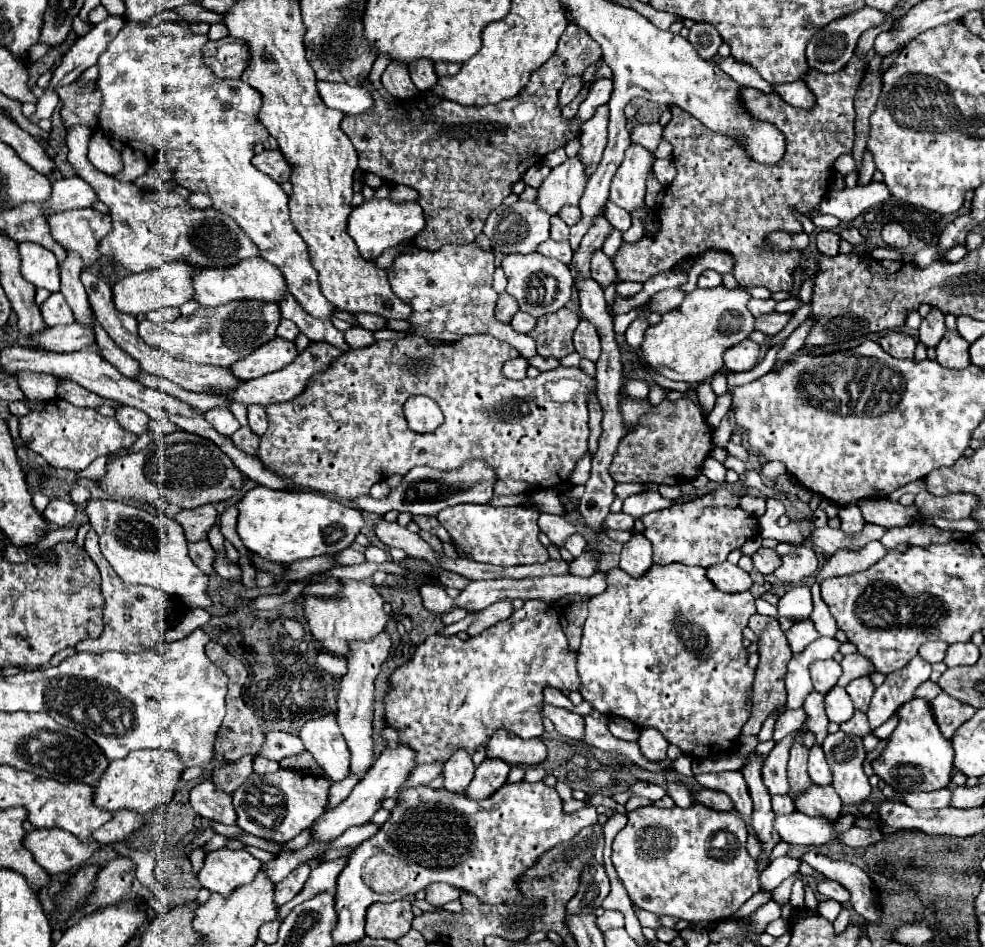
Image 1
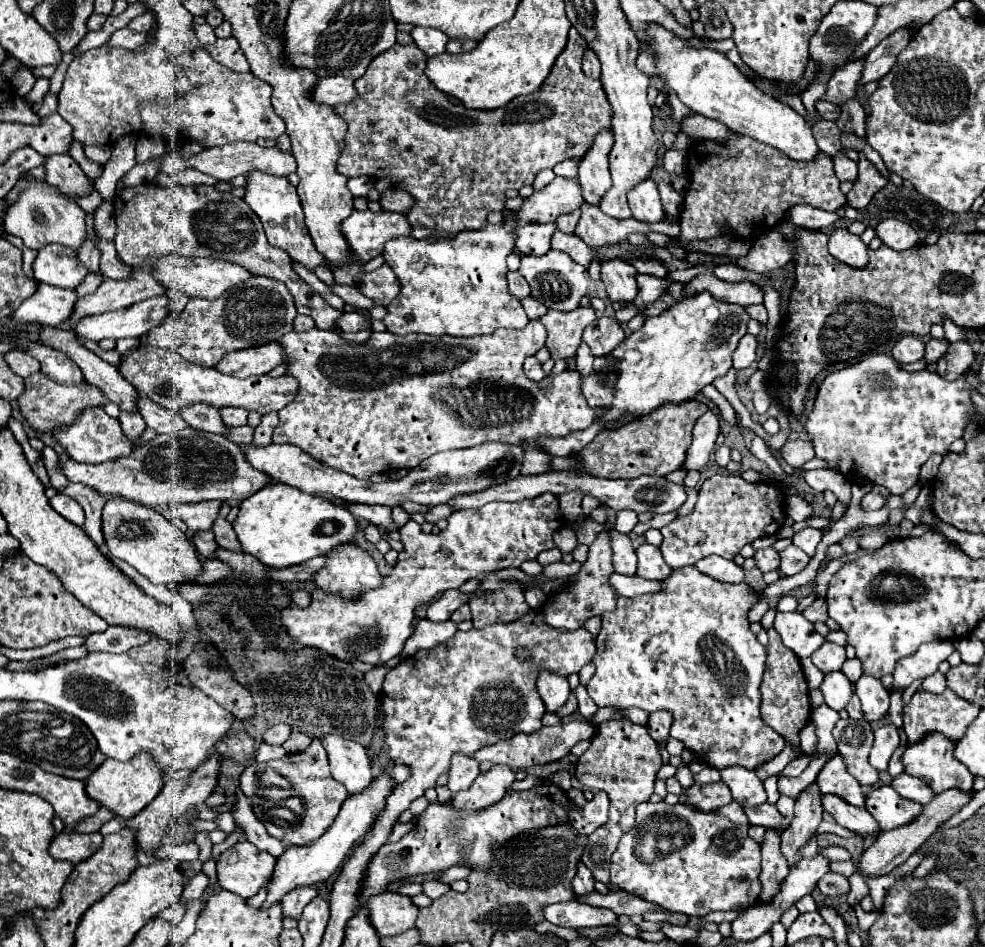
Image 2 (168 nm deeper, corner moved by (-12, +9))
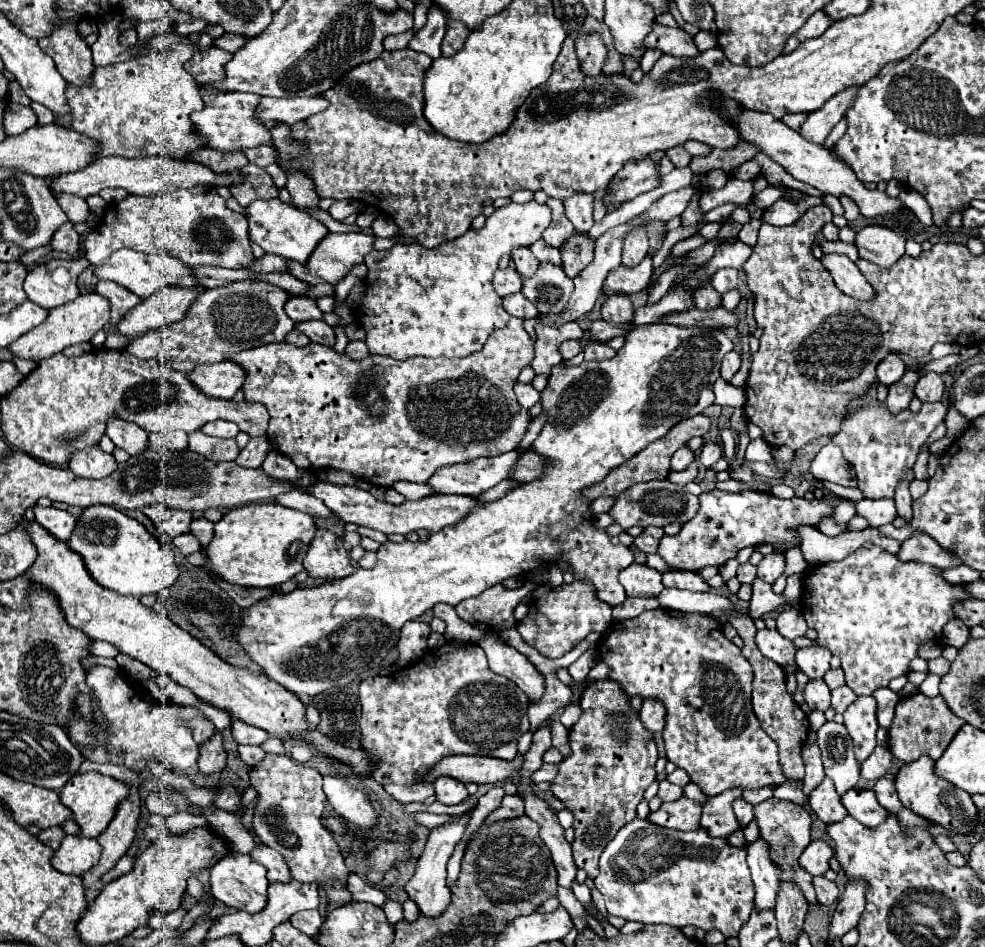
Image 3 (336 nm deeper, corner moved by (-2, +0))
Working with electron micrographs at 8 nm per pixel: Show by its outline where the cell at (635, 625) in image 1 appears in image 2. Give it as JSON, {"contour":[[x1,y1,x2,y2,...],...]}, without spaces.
{"contour":[[693,565,673,569,661,583,665,585,661,593,647,593,633,599,617,595,617,607,601,615,603,625,597,635,597,651,591,659,595,675,587,685,587,693,599,707,639,707,649,713,665,709,673,715,671,737,683,741,685,747,711,767,741,765,757,769,761,763,773,759,785,745,785,739,759,717,759,685,765,673,767,651,755,633,751,633,747,613,761,595,747,583,721,583,703,575]]}

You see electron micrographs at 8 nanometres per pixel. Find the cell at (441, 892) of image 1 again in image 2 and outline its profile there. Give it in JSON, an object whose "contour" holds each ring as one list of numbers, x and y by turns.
{"contour":[[425,881,423,883,423,893,429,895,431,899,439,899,445,891,449,891,451,887,445,885,445,883,439,883,439,881]]}

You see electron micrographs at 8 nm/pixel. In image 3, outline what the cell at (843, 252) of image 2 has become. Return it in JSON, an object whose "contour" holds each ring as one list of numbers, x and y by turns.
{"contour":[[829,254,823,256,823,266,831,272,837,288,855,298,855,300,871,300,875,298,873,286,865,280,865,276,859,272,855,262,851,262,847,256,841,254]]}

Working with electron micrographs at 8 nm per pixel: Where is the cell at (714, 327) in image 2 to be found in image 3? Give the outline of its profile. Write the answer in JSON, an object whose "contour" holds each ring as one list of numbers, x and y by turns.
{"contour":[[647,324,647,326,639,326,635,330,631,330,627,336,625,336,625,344,621,350,617,350,617,356,611,358,611,360,603,360,603,362,581,362,579,366,567,366,565,362,561,362,559,366,553,366,551,368,551,374,549,374,549,380,547,380,547,386,545,390,541,392,541,406,543,406,543,412,547,414,547,422,543,426,543,430,539,432,537,440,531,444,531,450,535,450,543,460,545,460,545,470,543,474,539,476,539,480,533,480,533,482,527,482,527,484,521,484,517,486,515,490,507,492,503,498,495,500,495,502,489,502,487,506,479,506,479,510,471,510,471,514,467,514,467,518,461,518,455,526,447,526,447,530,439,530,435,534,431,534,431,538,427,538,425,542,385,542,379,546,377,550,377,564,371,568,371,570,363,570,363,568,355,568,355,574,349,574,347,578,339,578,339,582,323,582,319,586,311,586,311,588,297,588,289,594,273,594,265,600,259,600,257,604,241,610,241,620,239,620,239,626,235,628,235,640,241,644,241,648,245,650,245,654,263,668,263,672,279,682,281,686,285,686,287,690,299,694,299,696,315,696,315,694,323,694,323,692,329,692,331,690,331,682,333,678,337,678,337,670,341,670,341,674,363,674,365,670,369,668,375,668,381,664,381,660,387,656,387,652,391,648,395,648,397,640,399,640,399,632,403,628,405,622,409,620,415,620,419,618,425,610,433,608,435,604,443,602,443,604,449,604,449,606,457,606,461,600,467,600,467,598,473,598,473,596,479,596,483,590,487,590,489,586,495,586,495,584,501,584,503,580,511,578,511,576,524,576,535,568,547,564,559,564,561,570,573,570,575,572,575,578,577,580,585,580,585,582,591,582,595,586,595,594,601,602,607,602,609,606,619,606,627,596,625,596,625,590,623,586,619,584,617,576,623,568,631,566,635,562,635,554,631,548,623,546,619,542,619,538,613,538,613,536,607,536,603,528,597,528,595,522,593,522,593,516,591,516,591,500,583,496,583,490,589,488,589,486,595,486,597,482,601,482,613,468,621,466,623,462,627,462,631,456,635,456,637,452,641,452,647,444,663,438,671,426,679,424,683,418,691,418,691,416,697,416,701,414,707,406,713,404,715,396,713,396,713,384,715,380,719,378,719,366,721,366,721,358,733,350,733,342,721,332,721,330,715,330,715,328,679,328,679,326,671,326,671,324]]}

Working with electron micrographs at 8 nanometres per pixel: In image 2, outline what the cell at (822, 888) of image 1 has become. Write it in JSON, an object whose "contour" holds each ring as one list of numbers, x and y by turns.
{"contour":[[827,873,825,877,821,877,821,881,817,881,817,887,827,897,849,895,849,881,837,873]]}

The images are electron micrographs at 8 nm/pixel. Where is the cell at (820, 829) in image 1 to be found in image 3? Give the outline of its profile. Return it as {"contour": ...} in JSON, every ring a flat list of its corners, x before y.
{"contour":[[727,790,725,794,719,794,703,806,699,826,705,828,711,836,729,836,731,832,739,830,735,812,733,812,733,800,739,796,739,790]]}

